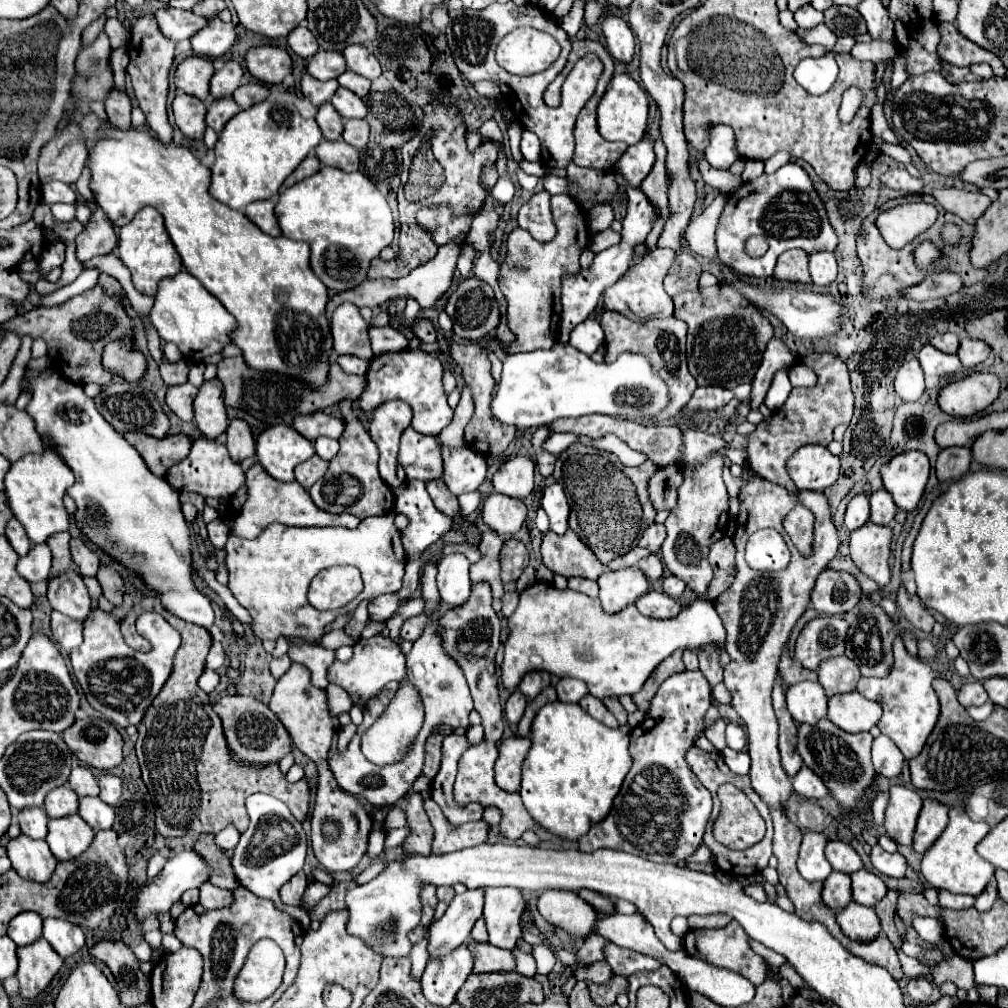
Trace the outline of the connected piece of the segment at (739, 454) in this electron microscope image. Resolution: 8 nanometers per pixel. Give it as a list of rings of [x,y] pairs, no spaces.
[[[721,449],[717,453],[719,456],[725,456],[738,465],[746,465],[746,451],[744,449]]]

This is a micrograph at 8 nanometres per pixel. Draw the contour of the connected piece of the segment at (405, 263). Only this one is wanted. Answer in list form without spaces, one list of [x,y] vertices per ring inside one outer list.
[[[400,209],[400,243],[398,243],[398,261],[384,263],[374,259],[368,271],[368,277],[382,279],[398,279],[406,277],[414,267],[428,261],[436,253],[434,239],[430,237],[428,229],[422,229],[416,223],[416,211],[418,209]]]

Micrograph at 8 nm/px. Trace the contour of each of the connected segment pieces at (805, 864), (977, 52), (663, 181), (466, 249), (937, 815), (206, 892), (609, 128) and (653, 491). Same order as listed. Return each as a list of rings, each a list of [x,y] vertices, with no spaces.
[[[808,831],[802,837],[798,871],[808,881],[824,881],[832,873],[832,865],[826,861],[824,847],[830,839],[824,833]]]
[[[938,23],[938,29],[940,29],[938,57],[944,63],[952,63],[956,67],[970,67],[972,63],[988,63],[998,77],[1006,73],[1002,61],[994,53],[978,49],[978,45],[966,41],[966,37],[962,37],[958,29],[954,29],[954,23]]]
[[[656,139],[654,141],[654,153],[656,153],[656,163],[654,163],[654,169],[650,171],[650,175],[642,181],[640,189],[646,193],[646,197],[660,209],[660,217],[658,221],[654,223],[654,229],[650,231],[648,239],[646,239],[646,245],[650,249],[656,247],[656,241],[660,237],[660,231],[662,231],[662,225],[668,217],[668,197],[666,197],[666,185],[668,185],[668,179],[666,179],[666,167],[664,167],[664,159],[666,159],[666,147],[662,143],[662,139]]]
[[[465,244],[462,247],[460,257],[458,258],[456,265],[462,278],[467,277],[469,272],[472,270],[474,261],[476,259],[476,254],[476,250],[471,245]]]
[[[924,799],[912,847],[918,853],[924,853],[940,837],[946,825],[948,825],[948,807],[936,799]]]
[[[204,883],[200,887],[200,905],[206,909],[220,909],[224,905],[230,905],[232,893],[220,887],[214,887],[210,883]]]
[[[614,75],[602,101],[598,103],[598,133],[606,141],[624,141],[634,145],[642,139],[648,119],[648,95],[630,75]]]
[[[672,465],[658,469],[650,479],[650,499],[658,511],[676,507],[676,489],[682,483],[682,471]]]

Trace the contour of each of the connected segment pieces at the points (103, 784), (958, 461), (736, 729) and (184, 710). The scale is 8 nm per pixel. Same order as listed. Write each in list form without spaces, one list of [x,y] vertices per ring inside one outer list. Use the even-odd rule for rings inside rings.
[[[102,773],[98,779],[100,785],[100,799],[108,805],[116,805],[120,795],[122,795],[122,781],[116,775],[110,773]]]
[[[966,447],[942,449],[936,461],[936,475],[940,481],[958,479],[962,473],[968,471],[970,461],[972,461],[972,455],[970,455],[970,449]]]
[[[728,723],[726,743],[728,743],[730,749],[736,749],[736,751],[742,751],[746,747],[746,733],[738,723]]]
[[[170,613],[162,615],[180,635],[182,635],[182,645],[178,653],[174,655],[174,669],[164,685],[164,689],[158,693],[158,697],[152,701],[150,709],[146,711],[142,723],[138,725],[138,741],[136,741],[136,755],[138,763],[142,769],[142,779],[154,799],[154,809],[156,809],[156,831],[162,837],[182,837],[184,833],[218,833],[224,829],[224,825],[234,825],[240,833],[244,831],[244,825],[248,825],[248,813],[244,807],[244,799],[252,793],[268,793],[278,797],[288,805],[288,809],[294,813],[298,821],[308,815],[308,801],[310,801],[310,791],[304,779],[298,783],[288,783],[286,777],[280,773],[278,765],[272,763],[260,771],[236,765],[230,759],[224,733],[222,733],[222,723],[218,715],[212,711],[212,705],[208,701],[208,695],[198,687],[198,677],[204,671],[204,659],[208,655],[208,649],[212,645],[212,637],[204,627],[186,623]]]

